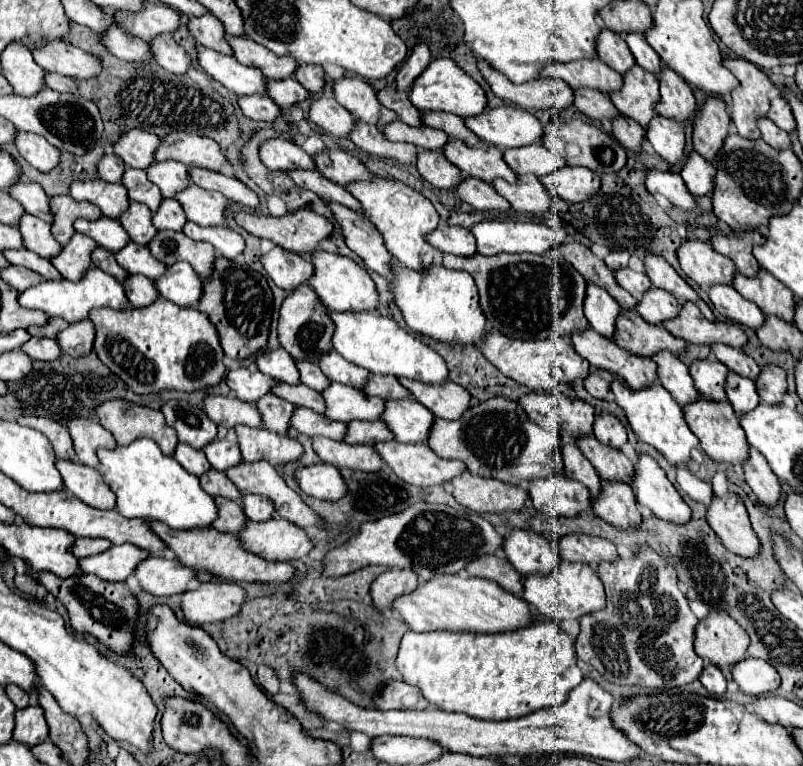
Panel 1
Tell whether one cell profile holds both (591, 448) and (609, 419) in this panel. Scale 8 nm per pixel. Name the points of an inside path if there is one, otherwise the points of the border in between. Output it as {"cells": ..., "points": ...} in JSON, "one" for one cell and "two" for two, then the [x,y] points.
{"cells":"two","points":[[592,433],[594,433],[594,436],[596,436],[596,438],[600,442],[603,442],[605,445],[620,449]]}

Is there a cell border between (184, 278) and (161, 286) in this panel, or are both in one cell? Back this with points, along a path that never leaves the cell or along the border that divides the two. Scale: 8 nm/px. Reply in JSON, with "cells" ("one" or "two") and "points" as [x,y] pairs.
{"cells":"one","points":[[173,278]]}

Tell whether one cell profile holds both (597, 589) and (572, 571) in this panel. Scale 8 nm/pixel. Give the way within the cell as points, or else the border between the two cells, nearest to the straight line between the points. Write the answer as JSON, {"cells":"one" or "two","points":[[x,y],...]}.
{"cells":"one","points":[[587,594]]}

